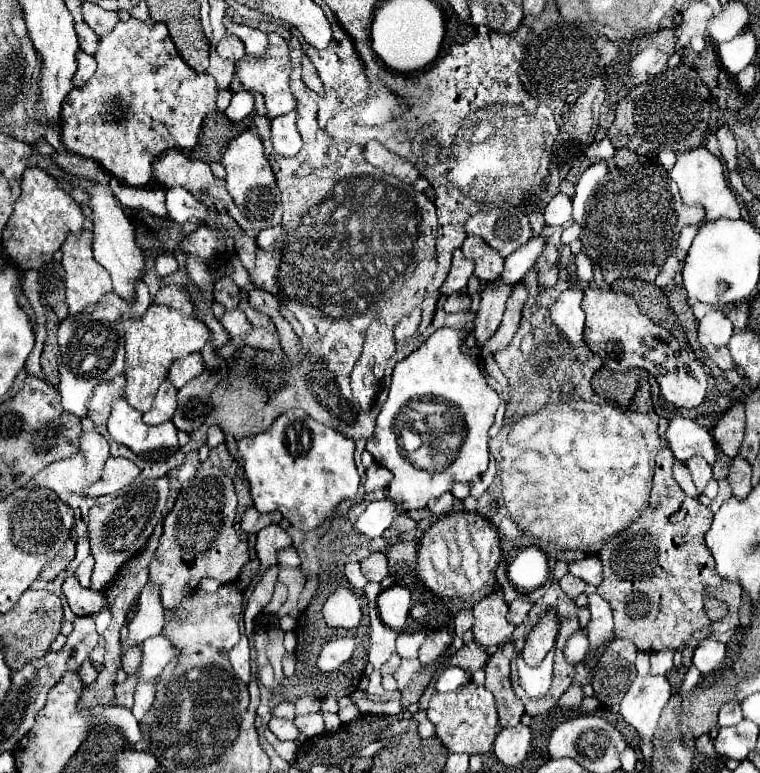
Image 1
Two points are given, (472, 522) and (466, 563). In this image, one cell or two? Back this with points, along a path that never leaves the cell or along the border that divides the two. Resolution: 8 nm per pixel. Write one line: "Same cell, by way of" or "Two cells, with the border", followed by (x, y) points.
Same cell, by way of (464, 516), (465, 539)

